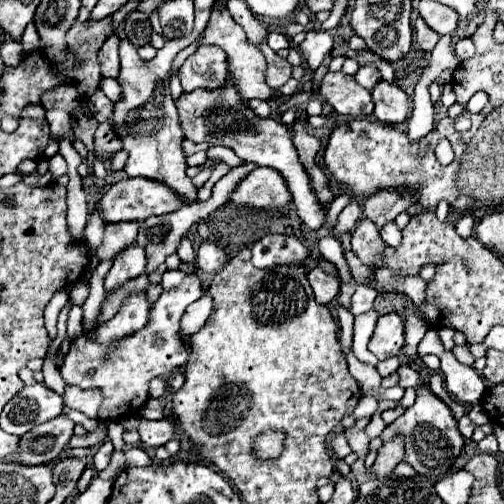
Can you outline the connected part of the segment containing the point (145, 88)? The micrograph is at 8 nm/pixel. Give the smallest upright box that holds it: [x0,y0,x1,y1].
[109,9,211,201]

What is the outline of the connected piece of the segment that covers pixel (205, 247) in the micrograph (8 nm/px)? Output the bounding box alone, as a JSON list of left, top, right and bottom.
[197,243,227,271]

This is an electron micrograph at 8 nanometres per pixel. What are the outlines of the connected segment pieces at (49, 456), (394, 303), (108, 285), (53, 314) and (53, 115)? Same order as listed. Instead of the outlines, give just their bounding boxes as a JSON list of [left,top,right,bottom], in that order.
[[7,413,75,465],[375,293,405,319],[105,245,145,295],[44,289,69,340],[47,109,73,141]]

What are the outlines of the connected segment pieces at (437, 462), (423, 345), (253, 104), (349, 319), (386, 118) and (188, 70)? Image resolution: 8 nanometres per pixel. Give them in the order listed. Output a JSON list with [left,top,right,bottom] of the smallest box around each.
[[381,365,465,483],[419,329,445,355],[247,99,271,117],[335,295,353,355],[371,79,409,123],[179,45,227,93]]

